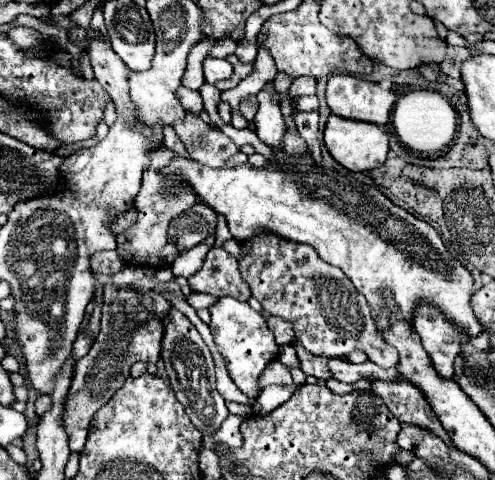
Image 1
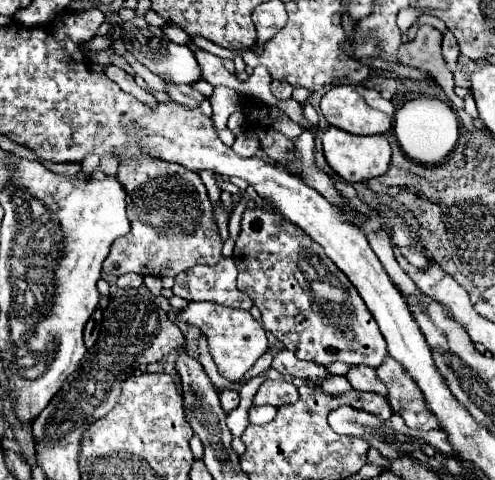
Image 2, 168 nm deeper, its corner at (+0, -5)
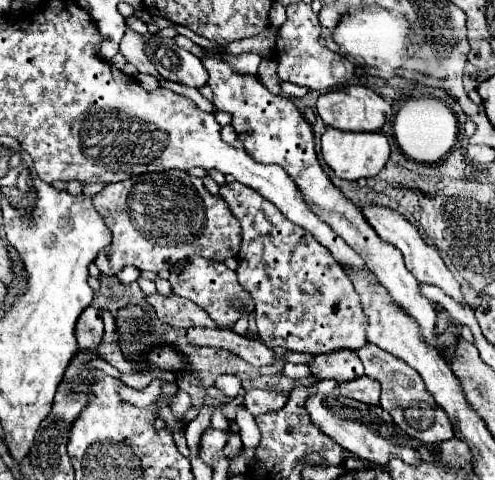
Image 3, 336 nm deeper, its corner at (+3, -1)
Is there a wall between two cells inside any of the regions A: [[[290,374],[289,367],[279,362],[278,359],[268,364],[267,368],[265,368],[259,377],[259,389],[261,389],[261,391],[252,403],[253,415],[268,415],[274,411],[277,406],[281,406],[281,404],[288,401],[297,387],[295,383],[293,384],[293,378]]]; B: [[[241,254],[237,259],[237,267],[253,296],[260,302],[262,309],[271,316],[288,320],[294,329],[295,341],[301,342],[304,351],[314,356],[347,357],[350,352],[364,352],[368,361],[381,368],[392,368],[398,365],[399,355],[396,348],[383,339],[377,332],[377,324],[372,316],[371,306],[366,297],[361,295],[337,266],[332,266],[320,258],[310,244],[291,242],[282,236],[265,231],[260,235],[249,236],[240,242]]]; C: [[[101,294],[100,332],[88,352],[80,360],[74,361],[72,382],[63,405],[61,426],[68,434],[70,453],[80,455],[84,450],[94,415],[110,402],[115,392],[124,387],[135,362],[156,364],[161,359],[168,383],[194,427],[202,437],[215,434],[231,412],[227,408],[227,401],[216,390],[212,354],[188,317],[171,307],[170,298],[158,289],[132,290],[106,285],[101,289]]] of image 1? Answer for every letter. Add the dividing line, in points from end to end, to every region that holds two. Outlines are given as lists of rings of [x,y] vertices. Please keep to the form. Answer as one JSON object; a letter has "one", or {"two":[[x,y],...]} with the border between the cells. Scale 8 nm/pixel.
{"A":{"two":[[293,385],[271,384],[261,389]]},"B":"one","C":{"two":[[171,307],[163,318],[164,331],[160,343],[161,358]]}}

